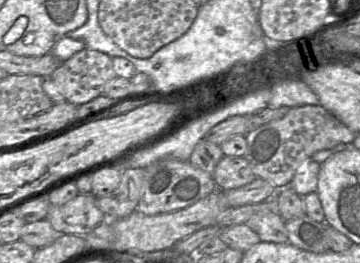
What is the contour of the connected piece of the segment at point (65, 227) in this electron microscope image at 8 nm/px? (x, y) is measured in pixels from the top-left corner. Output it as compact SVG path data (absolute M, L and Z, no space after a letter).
M78 194L61 206L50 205L46 220L63 234L85 236L105 221L105 214L95 204L91 194Z

